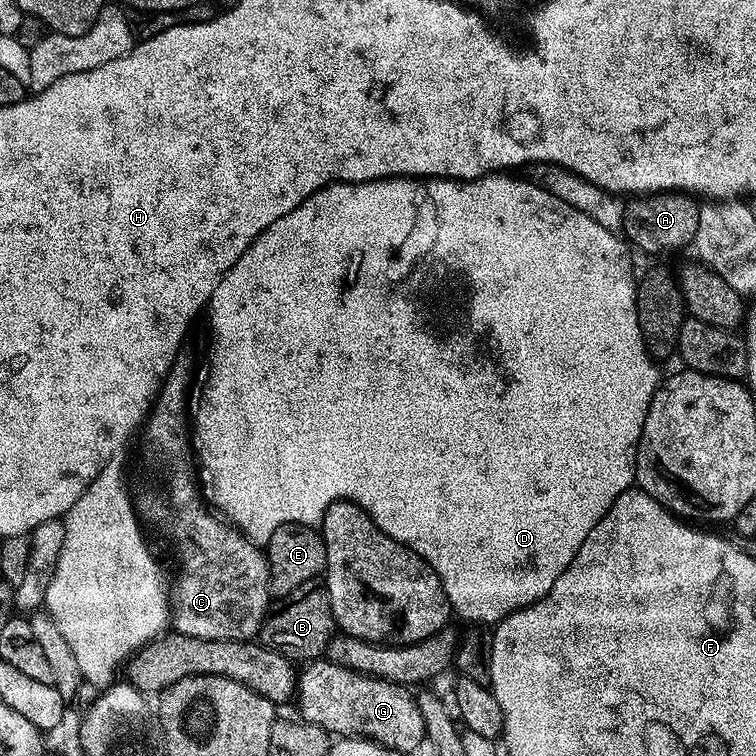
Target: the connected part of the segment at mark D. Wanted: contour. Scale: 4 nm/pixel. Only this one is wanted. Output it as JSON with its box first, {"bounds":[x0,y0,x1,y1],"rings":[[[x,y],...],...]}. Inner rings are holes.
{"bounds":[194,174,662,626],"rings":[[[489,174],[489,175],[487,175],[487,176],[479,176],[479,178],[477,178],[477,180],[450,180],[450,179],[447,179],[447,178],[409,178],[409,177],[406,177],[406,176],[389,176],[389,177],[388,177],[388,179],[387,179],[387,180],[367,180],[367,181],[366,181],[366,182],[362,182],[362,183],[361,183],[361,184],[345,184],[345,183],[343,183],[343,182],[333,182],[333,183],[331,183],[331,184],[328,184],[328,185],[327,185],[327,186],[325,186],[325,187],[324,187],[324,188],[319,188],[319,189],[318,189],[318,190],[317,190],[317,191],[316,191],[316,192],[315,192],[315,193],[314,193],[314,194],[310,194],[310,198],[306,198],[306,199],[305,199],[305,200],[304,200],[304,201],[303,201],[303,202],[302,202],[302,203],[300,203],[300,204],[299,204],[299,205],[298,205],[298,207],[296,207],[296,208],[295,208],[295,209],[294,209],[294,210],[290,210],[290,214],[286,214],[286,215],[285,215],[285,216],[283,216],[283,217],[282,217],[282,218],[278,218],[278,222],[274,222],[274,223],[273,223],[273,224],[272,224],[272,225],[270,225],[270,226],[269,226],[269,228],[267,228],[267,230],[265,230],[265,232],[264,232],[264,233],[262,233],[262,235],[260,235],[260,237],[258,237],[258,239],[256,239],[256,240],[255,240],[255,241],[254,241],[254,242],[253,242],[253,243],[252,243],[252,245],[250,245],[250,246],[249,246],[249,248],[248,248],[248,249],[246,249],[246,250],[245,250],[245,252],[244,252],[244,253],[243,253],[243,254],[242,254],[242,258],[238,258],[238,262],[234,262],[234,266],[230,266],[230,270],[229,270],[229,271],[228,271],[228,272],[226,272],[226,273],[225,273],[225,274],[224,274],[224,276],[223,276],[223,278],[222,278],[222,279],[221,279],[221,280],[220,280],[220,281],[219,281],[219,282],[218,282],[218,286],[217,286],[217,287],[216,287],[216,289],[215,289],[215,290],[214,290],[214,294],[213,294],[213,295],[212,295],[212,298],[211,298],[211,301],[210,301],[210,312],[211,312],[211,308],[212,308],[212,373],[210,373],[210,374],[209,374],[209,376],[208,376],[208,385],[206,385],[206,386],[205,386],[205,388],[204,388],[204,404],[200,404],[200,405],[198,405],[198,406],[197,406],[197,408],[196,408],[196,412],[195,412],[195,408],[194,408],[194,456],[195,456],[195,459],[196,459],[196,456],[197,456],[197,458],[198,458],[198,459],[200,459],[200,460],[204,460],[204,480],[205,480],[205,482],[206,482],[206,483],[208,483],[208,488],[209,488],[209,490],[210,490],[210,491],[212,491],[212,500],[213,500],[213,501],[212,501],[212,500],[211,500],[211,503],[212,503],[212,504],[213,504],[213,505],[215,505],[215,504],[214,504],[214,503],[216,503],[216,504],[217,504],[217,506],[218,506],[218,507],[220,507],[220,508],[221,508],[221,510],[222,510],[222,511],[224,511],[224,512],[225,512],[225,514],[226,514],[226,515],[228,515],[228,516],[229,516],[229,518],[230,518],[230,519],[232,519],[232,520],[233,520],[233,522],[234,522],[234,523],[236,523],[236,524],[233,524],[233,525],[236,525],[236,526],[237,526],[237,527],[238,527],[238,528],[239,528],[239,529],[240,529],[240,530],[241,530],[241,531],[242,531],[242,532],[244,532],[244,534],[245,534],[245,535],[246,535],[246,536],[247,536],[247,537],[248,537],[248,539],[250,539],[250,540],[254,540],[254,541],[257,541],[257,542],[267,542],[267,540],[268,540],[268,539],[269,539],[269,538],[270,538],[270,534],[274,534],[274,530],[278,530],[278,526],[282,526],[282,525],[283,525],[283,524],[311,524],[311,525],[313,525],[313,526],[316,526],[316,525],[319,525],[319,524],[320,524],[320,523],[321,523],[321,521],[323,521],[323,519],[324,519],[324,515],[325,515],[325,514],[326,514],[326,510],[327,510],[327,509],[328,509],[328,508],[329,508],[329,507],[330,507],[330,506],[331,506],[331,505],[332,505],[332,504],[333,504],[333,503],[334,503],[334,501],[336,501],[336,500],[350,500],[350,501],[352,501],[352,503],[353,503],[353,504],[357,504],[357,506],[359,506],[359,507],[360,507],[360,509],[362,509],[362,510],[363,510],[363,511],[364,511],[364,512],[366,512],[366,513],[367,513],[367,514],[368,514],[368,516],[369,516],[369,518],[371,518],[371,519],[372,519],[372,520],[373,520],[373,522],[375,522],[375,523],[376,523],[376,524],[377,524],[377,526],[379,526],[379,528],[381,528],[381,530],[382,530],[382,531],[384,531],[384,532],[385,532],[385,534],[387,534],[387,535],[388,535],[388,536],[389,536],[389,537],[390,537],[390,538],[394,538],[394,539],[395,539],[395,540],[396,540],[396,541],[397,541],[397,542],[399,542],[399,544],[404,544],[404,545],[405,545],[405,546],[407,546],[407,548],[409,548],[409,549],[410,549],[410,550],[414,550],[414,554],[418,554],[418,555],[419,555],[419,556],[421,556],[421,557],[422,557],[422,558],[423,558],[423,560],[425,560],[425,562],[427,562],[427,563],[428,563],[428,565],[429,565],[429,566],[431,566],[431,568],[432,568],[432,569],[434,569],[434,571],[435,571],[435,572],[437,572],[437,574],[439,574],[439,576],[440,576],[440,580],[441,580],[441,582],[443,582],[443,583],[444,583],[444,589],[445,589],[445,590],[446,590],[446,598],[447,598],[447,599],[448,599],[448,607],[449,607],[449,609],[451,609],[451,611],[452,611],[452,612],[453,612],[453,613],[455,613],[455,615],[456,615],[456,612],[457,612],[457,614],[458,614],[458,615],[460,615],[460,616],[461,616],[461,618],[462,618],[462,619],[464,619],[464,620],[473,620],[473,622],[474,622],[474,623],[476,623],[476,624],[489,624],[489,626],[495,626],[495,625],[497,625],[497,624],[499,624],[499,623],[500,623],[500,621],[502,621],[502,620],[505,620],[505,618],[507,618],[507,616],[509,616],[509,615],[510,615],[510,614],[511,614],[511,612],[517,612],[517,611],[518,611],[518,610],[519,610],[519,609],[520,609],[520,608],[525,608],[525,607],[526,607],[526,606],[530,606],[530,605],[531,605],[531,604],[533,604],[533,603],[534,603],[534,602],[538,602],[538,601],[539,601],[539,600],[541,600],[541,599],[542,599],[542,598],[543,598],[543,597],[544,597],[544,595],[546,595],[546,593],[547,593],[547,592],[548,592],[548,591],[549,591],[549,590],[550,590],[550,586],[554,586],[554,582],[558,582],[558,578],[559,578],[559,577],[560,577],[560,575],[561,575],[561,574],[563,574],[563,573],[564,573],[564,571],[565,571],[565,570],[566,570],[566,566],[570,566],[570,562],[574,562],[574,554],[578,554],[578,550],[579,550],[579,549],[580,549],[580,547],[581,547],[581,546],[582,546],[582,542],[586,542],[586,534],[590,534],[590,530],[594,530],[594,526],[595,526],[595,525],[596,525],[596,523],[597,523],[597,522],[598,522],[598,521],[600,521],[600,519],[601,519],[601,518],[602,518],[602,517],[603,517],[603,516],[604,516],[604,515],[605,515],[605,514],[606,514],[606,513],[608,513],[608,511],[609,511],[609,510],[610,510],[610,506],[614,506],[614,502],[615,502],[615,501],[616,501],[616,500],[617,500],[617,498],[618,498],[618,497],[620,497],[620,495],[621,495],[621,494],[622,494],[622,493],[623,493],[623,492],[624,492],[624,491],[625,491],[625,490],[627,490],[627,488],[630,488],[630,487],[633,487],[633,484],[634,484],[634,477],[635,477],[635,475],[636,475],[636,447],[637,447],[637,446],[638,446],[638,442],[639,442],[639,441],[640,441],[640,435],[641,435],[641,434],[642,434],[642,426],[643,426],[643,425],[644,425],[644,423],[645,423],[645,422],[646,422],[646,414],[647,414],[647,413],[648,413],[648,411],[649,411],[649,410],[650,410],[650,402],[651,402],[651,401],[652,401],[652,399],[653,399],[653,398],[654,398],[654,394],[655,394],[655,393],[656,393],[656,390],[657,390],[657,388],[659,388],[659,387],[660,387],[660,385],[661,385],[661,383],[662,383],[662,375],[661,375],[661,376],[660,376],[660,372],[659,372],[659,370],[658,370],[658,369],[656,369],[656,367],[658,367],[658,364],[657,364],[657,361],[656,361],[656,360],[655,360],[655,359],[653,359],[653,357],[651,357],[651,356],[649,356],[649,354],[648,354],[648,350],[647,350],[647,347],[646,347],[646,345],[645,345],[645,342],[644,342],[644,335],[642,335],[642,334],[641,334],[641,333],[640,333],[640,323],[638,323],[638,322],[637,322],[637,321],[636,321],[636,281],[637,281],[637,277],[636,277],[636,276],[635,276],[635,275],[633,275],[633,276],[632,276],[632,260],[631,260],[631,258],[630,258],[630,257],[628,257],[628,252],[629,252],[629,253],[630,253],[630,248],[629,248],[629,245],[628,245],[628,244],[627,244],[627,243],[625,243],[625,241],[624,241],[624,240],[623,240],[623,239],[621,239],[621,237],[620,237],[620,236],[619,236],[619,235],[617,235],[617,233],[614,233],[614,232],[611,232],[611,231],[610,231],[610,230],[606,230],[606,227],[605,227],[605,226],[600,226],[600,225],[599,225],[599,224],[598,224],[598,222],[596,222],[596,221],[595,221],[595,220],[594,220],[594,219],[592,219],[592,218],[591,218],[591,217],[590,217],[590,216],[588,216],[588,215],[587,215],[587,214],[586,214],[586,213],[583,213],[583,212],[582,212],[582,210],[578,210],[578,209],[575,209],[575,208],[574,208],[574,206],[570,206],[570,205],[567,205],[567,204],[566,204],[566,202],[564,202],[564,201],[563,201],[563,200],[562,200],[562,198],[558,198],[558,197],[556,197],[556,196],[553,196],[553,195],[552,195],[552,193],[551,193],[551,192],[550,192],[550,191],[549,191],[549,190],[548,190],[548,188],[547,188],[547,187],[544,187],[544,186],[541,186],[541,188],[539,188],[539,186],[538,186],[538,185],[536,185],[536,184],[531,184],[531,182],[530,182],[530,181],[528,181],[528,180],[515,180],[515,178],[514,178],[514,177],[512,177],[512,176],[515,176],[515,175],[512,175],[512,174]]]}

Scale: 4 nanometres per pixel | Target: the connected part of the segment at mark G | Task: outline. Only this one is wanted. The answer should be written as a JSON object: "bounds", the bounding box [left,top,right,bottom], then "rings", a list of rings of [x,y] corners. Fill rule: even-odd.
{"bounds":[298,658,426,754],"rings":[[[317,658],[307,665],[305,672],[298,676],[299,715],[310,724],[325,728],[330,734],[340,738],[369,738],[386,748],[393,748],[398,754],[412,752],[426,740],[426,729],[422,710],[416,705],[416,696],[403,684],[391,684],[385,680],[375,680],[373,676],[363,676],[354,670],[346,670],[331,664],[327,658]]]}

